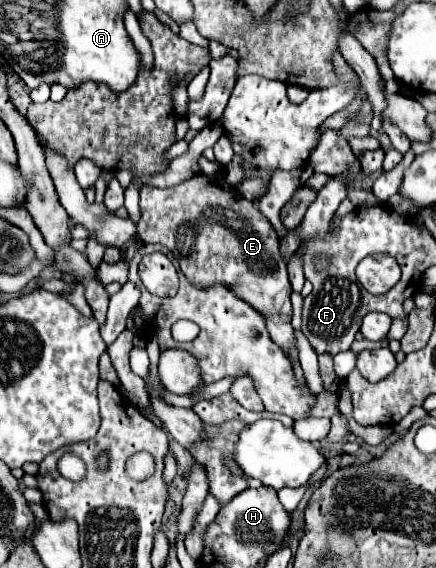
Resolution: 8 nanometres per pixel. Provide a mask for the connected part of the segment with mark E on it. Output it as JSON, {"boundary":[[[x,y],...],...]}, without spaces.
{"boundary":[[[217,171],[215,175],[193,175],[191,179],[171,189],[143,185],[139,207],[141,219],[137,223],[137,235],[143,239],[143,243],[161,243],[171,249],[171,253],[179,261],[181,271],[189,277],[193,285],[209,287],[215,283],[223,283],[231,287],[243,301],[249,301],[265,317],[269,335],[279,347],[287,351],[297,347],[295,329],[291,327],[291,285],[287,279],[287,265],[279,251],[279,237],[269,219],[259,211],[259,207],[239,195],[235,185],[229,187],[221,171]]]}

